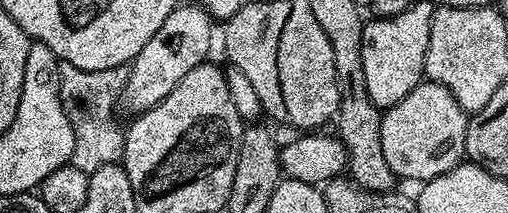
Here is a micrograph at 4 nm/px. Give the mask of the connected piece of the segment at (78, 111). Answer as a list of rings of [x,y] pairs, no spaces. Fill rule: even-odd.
[[[66,63],[58,66],[59,91],[63,108],[69,111],[76,135],[74,160],[90,171],[97,167],[114,165],[123,160],[124,130],[111,121],[111,112],[120,104],[123,88],[129,79],[127,65],[118,65],[105,71],[85,71]]]

